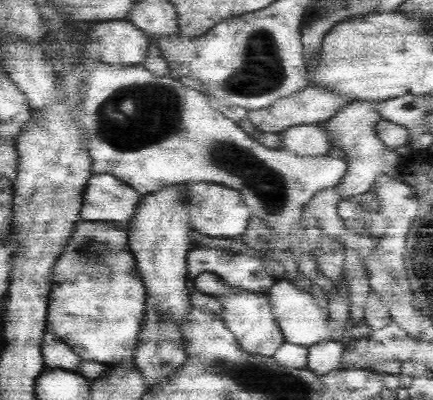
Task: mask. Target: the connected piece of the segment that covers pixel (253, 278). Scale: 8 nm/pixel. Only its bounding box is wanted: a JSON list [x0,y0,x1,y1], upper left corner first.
[186,245,276,313]

